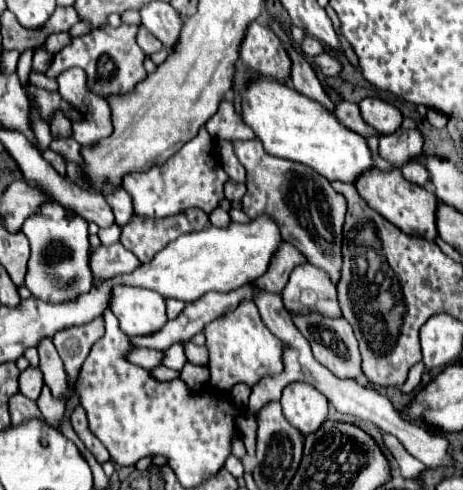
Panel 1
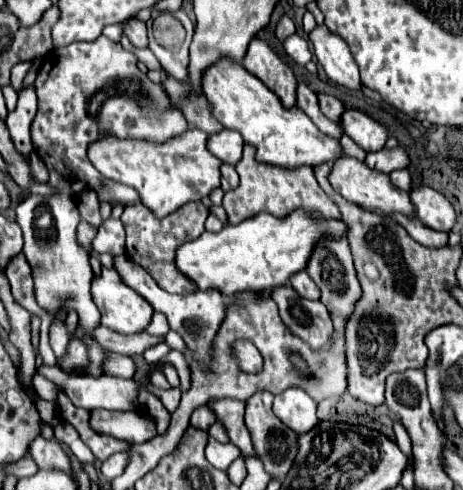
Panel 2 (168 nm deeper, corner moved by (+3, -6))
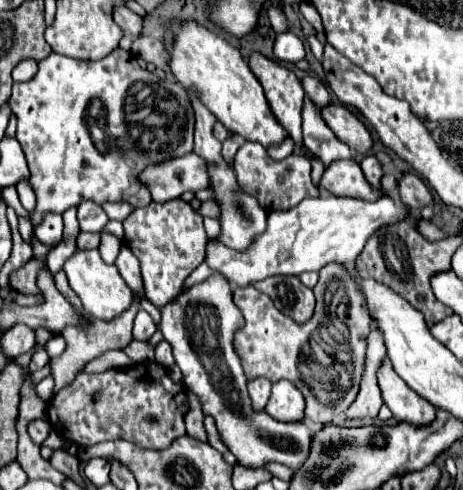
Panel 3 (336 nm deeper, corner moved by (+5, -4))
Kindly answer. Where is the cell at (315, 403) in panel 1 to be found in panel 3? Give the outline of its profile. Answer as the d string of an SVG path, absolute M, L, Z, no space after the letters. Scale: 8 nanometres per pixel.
M278 381L272 385L272 395L266 405L266 413L276 421L298 423L304 419L304 397L290 381Z

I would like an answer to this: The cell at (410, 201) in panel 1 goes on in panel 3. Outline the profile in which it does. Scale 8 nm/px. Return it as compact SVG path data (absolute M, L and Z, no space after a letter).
M352 159L330 163L322 175L320 185L338 197L358 197L358 199L374 201L384 195L382 189L374 189L366 181L360 165Z

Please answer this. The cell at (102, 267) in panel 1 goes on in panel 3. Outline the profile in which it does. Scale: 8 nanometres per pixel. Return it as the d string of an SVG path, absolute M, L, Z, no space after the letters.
M212 273L204 283L190 287L180 295L180 311L174 303L160 307L160 331L172 345L176 365L184 375L184 385L200 397L206 415L216 419L222 441L244 467L262 467L268 461L298 469L308 457L312 429L306 423L280 423L268 413L252 411L246 391L246 377L240 359L232 347L232 333L244 325L242 313L232 301L232 289L220 273Z

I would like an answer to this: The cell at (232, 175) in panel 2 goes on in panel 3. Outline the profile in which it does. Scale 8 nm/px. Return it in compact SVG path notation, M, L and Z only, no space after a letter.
M232 135L226 143L222 143L222 159L228 163L228 167L234 165L234 155L238 147L240 147L240 139L236 135Z

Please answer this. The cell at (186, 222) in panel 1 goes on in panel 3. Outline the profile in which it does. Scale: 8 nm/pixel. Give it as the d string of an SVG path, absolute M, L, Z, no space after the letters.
M176 199L164 205L150 203L146 207L134 209L122 225L126 245L140 261L146 297L156 307L176 299L184 291L186 277L204 261L204 245L208 237L202 227L202 215L194 211L184 199Z

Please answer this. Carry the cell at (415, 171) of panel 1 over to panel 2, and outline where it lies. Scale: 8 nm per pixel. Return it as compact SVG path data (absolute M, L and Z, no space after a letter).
M400 169L400 171L394 171L390 173L390 181L402 189L402 191L410 191L412 189L412 179L410 179L410 173L406 169Z

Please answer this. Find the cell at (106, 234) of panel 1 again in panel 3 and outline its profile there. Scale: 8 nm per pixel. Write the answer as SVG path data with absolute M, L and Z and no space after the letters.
M104 231L104 233L100 235L100 245L98 245L100 257L102 257L106 263L114 263L116 255L118 255L118 251L120 251L120 245L122 245L122 241L120 241L116 235Z

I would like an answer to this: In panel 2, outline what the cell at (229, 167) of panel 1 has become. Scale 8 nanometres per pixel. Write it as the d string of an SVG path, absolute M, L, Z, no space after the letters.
M222 129L218 133L208 135L208 149L212 151L212 155L216 155L222 163L230 163L236 165L238 157L242 155L242 147L244 147L244 139L242 135L236 135L230 129Z

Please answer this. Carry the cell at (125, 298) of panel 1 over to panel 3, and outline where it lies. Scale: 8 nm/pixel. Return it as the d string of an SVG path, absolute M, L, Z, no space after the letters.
M90 249L90 251L76 251L66 263L64 263L64 271L68 277L68 285L70 289L80 297L82 307L88 315L92 315L94 319L100 321L112 321L114 317L122 315L126 309L130 309L132 301L134 301L134 293L132 289L126 285L126 281L122 279L120 271L116 269L116 265L108 265L100 259L98 249Z

